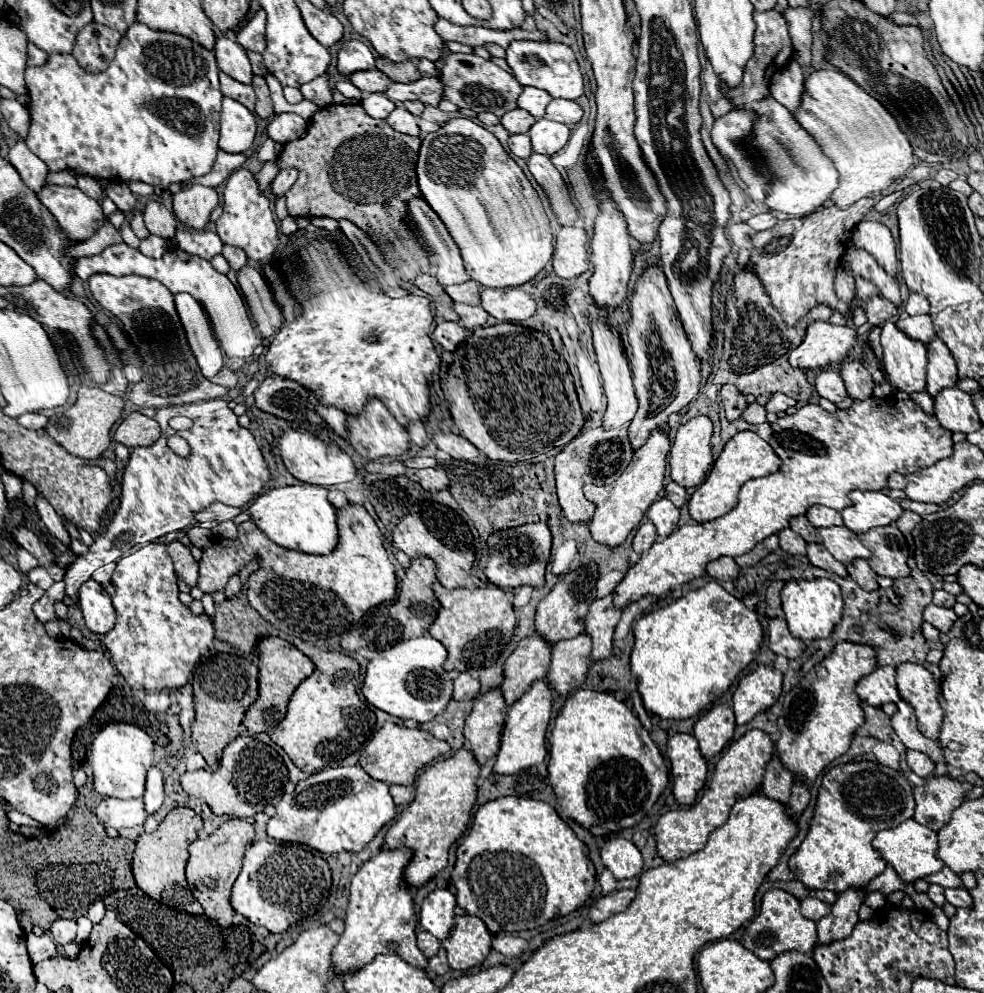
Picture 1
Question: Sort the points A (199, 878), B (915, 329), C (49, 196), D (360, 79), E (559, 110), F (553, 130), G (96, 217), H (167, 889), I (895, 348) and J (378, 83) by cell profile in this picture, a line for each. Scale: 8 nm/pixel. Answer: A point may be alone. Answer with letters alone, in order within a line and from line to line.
A
B
C G
D J
E
F
H
I

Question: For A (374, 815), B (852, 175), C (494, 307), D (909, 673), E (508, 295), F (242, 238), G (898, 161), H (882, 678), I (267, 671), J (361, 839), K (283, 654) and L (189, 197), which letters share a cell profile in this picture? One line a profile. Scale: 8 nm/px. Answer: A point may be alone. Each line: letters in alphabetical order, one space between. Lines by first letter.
A J
B G
C E
D
F
H
I K
L

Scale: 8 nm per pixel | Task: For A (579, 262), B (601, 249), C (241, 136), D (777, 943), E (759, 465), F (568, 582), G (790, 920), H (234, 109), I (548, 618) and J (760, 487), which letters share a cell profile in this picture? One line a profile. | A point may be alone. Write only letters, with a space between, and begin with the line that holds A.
A
B
C H
D G
E
F I
J

